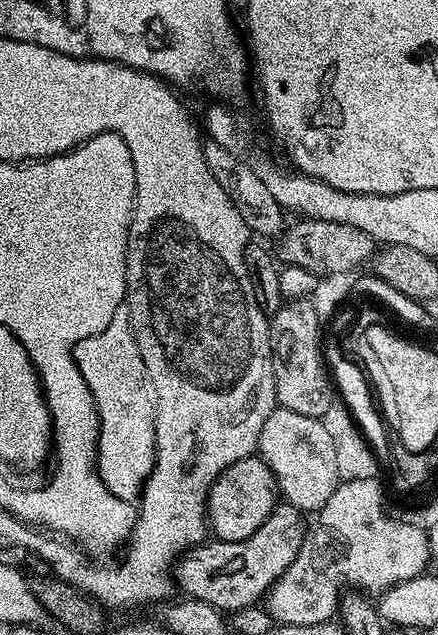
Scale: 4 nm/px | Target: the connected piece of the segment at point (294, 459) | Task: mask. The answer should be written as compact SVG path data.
M278 406L267 417L267 422L259 433L257 451L262 461L269 466L271 473L277 482L277 490L283 496L284 502L299 508L303 513L316 513L323 505L327 505L327 497L335 493L339 482L339 470L335 463L335 450L328 434L320 419L303 417L303 413L291 413L291 409Z

